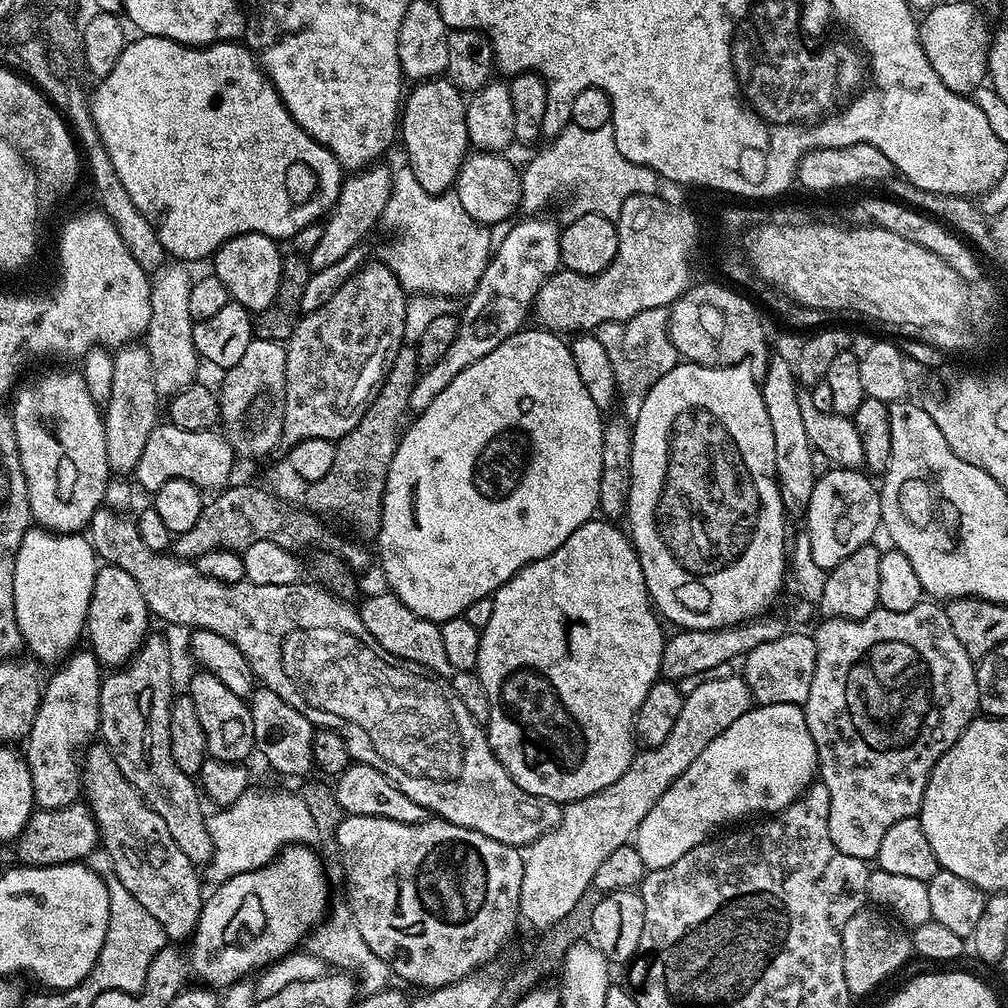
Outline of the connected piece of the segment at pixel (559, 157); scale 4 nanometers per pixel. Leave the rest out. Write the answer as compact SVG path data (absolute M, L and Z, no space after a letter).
M570 122L549 144L521 171L520 209L523 213L539 213L552 198L572 190L580 199L583 211L598 213L600 217L615 221L626 198L652 194L648 188L649 168L622 157L611 124L588 131Z

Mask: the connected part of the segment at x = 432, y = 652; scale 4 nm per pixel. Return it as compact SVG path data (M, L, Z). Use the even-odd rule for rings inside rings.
M383 591L377 596L366 597L361 604L358 604L362 626L366 626L366 630L370 630L370 634L374 634L377 642L386 650L390 650L390 654L426 666L437 676L451 677L454 670L446 658L440 625L414 614L414 610L410 610L410 606L406 606L393 596L391 591Z

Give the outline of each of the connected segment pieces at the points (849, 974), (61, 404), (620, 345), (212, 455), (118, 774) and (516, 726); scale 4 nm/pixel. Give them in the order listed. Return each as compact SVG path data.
M868 908L854 914L843 927L843 958L846 986L853 997L872 992L913 955L911 935L887 915Z
M52 368L33 380L26 380L23 381L24 388L17 387L11 397L10 415L22 462L22 474L26 478L32 519L39 527L51 532L79 533L87 529L93 513L104 504L110 477L101 405L90 398L86 382L79 371L67 372L64 368Z
M652 307L634 314L634 318L629 320L606 322L595 329L594 334L610 357L610 366L614 366L618 396L622 404L624 400L623 415L635 422L638 410L642 410L642 402L646 402L646 394L650 394L652 386L680 362L668 334L668 308Z
M160 422L154 430L150 430L146 446L142 446L142 454L134 469L134 480L137 485L140 483L148 494L156 493L170 480L188 480L201 490L216 487L219 489L229 483L232 460L234 461L234 449L227 435L219 436L216 430L207 428L182 430L177 424Z
M96 742L92 746L93 748L82 756L82 792L85 797L88 795L86 803L92 809L96 823L100 826L100 844L112 859L112 868L120 879L117 881L123 887L132 889L133 898L163 926L164 936L172 939L169 941L187 941L196 928L206 899L205 893L203 891L200 893L197 865L192 864L190 858L186 858L186 854L182 854L182 846L174 842L166 822L162 822L161 815L152 809L151 805L144 800L142 793L129 782L107 745Z
M604 518L587 520L582 526L578 526L578 530L574 530L574 534L570 534L570 538L566 538L566 542L562 542L562 546L558 546L558 550L515 572L492 596L494 614L490 614L490 622L486 622L480 633L478 662L474 671L482 678L482 686L486 686L486 694L490 697L490 718L486 725L490 746L498 762L506 766L510 778L514 778L514 782L522 786L522 790L561 806L606 790L614 782L618 782L622 774L626 774L634 755L632 744L634 745L636 715L642 702L646 702L646 694L650 694L652 685L661 679L660 663L666 632L660 629L661 621L652 598L648 595L640 555L632 547L631 539L623 531L620 533L616 527L615 523Z

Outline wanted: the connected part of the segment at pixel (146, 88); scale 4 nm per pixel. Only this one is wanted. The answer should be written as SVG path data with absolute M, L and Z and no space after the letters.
M137 35L122 50L122 58L114 65L114 70L106 74L93 92L90 92L92 117L106 146L106 154L110 154L110 162L114 162L114 170L118 170L118 178L122 178L122 186L126 186L134 206L142 210L146 222L154 226L158 234L158 242L162 242L165 253L180 262L192 260L207 261L223 244L238 234L247 232L261 232L272 237L277 242L287 241L302 226L310 226L310 222L327 217L331 212L340 193L342 183L342 169L340 164L286 110L278 90L268 80L268 75L260 69L260 64L252 55L251 50L240 42L225 42L223 44L205 44L203 46L189 46L167 40L161 36Z

